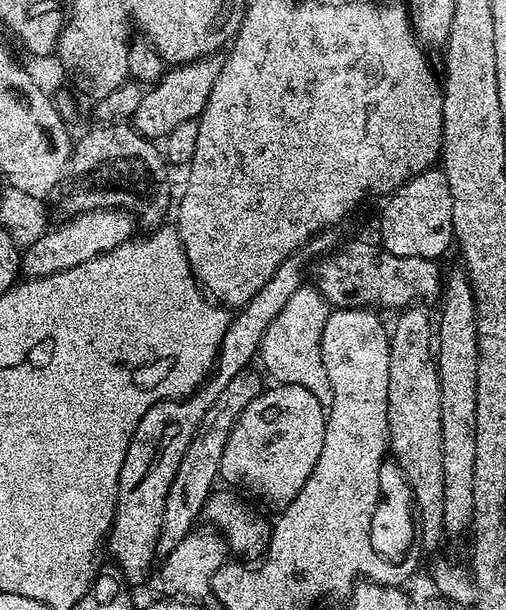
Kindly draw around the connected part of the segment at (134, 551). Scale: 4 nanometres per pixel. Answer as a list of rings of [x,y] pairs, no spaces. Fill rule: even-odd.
[[[297,254],[286,258],[278,270],[229,319],[228,329],[220,343],[220,352],[216,362],[203,385],[195,393],[182,400],[163,400],[146,414],[142,414],[142,422],[134,430],[130,438],[130,446],[126,450],[126,458],[122,462],[122,474],[118,478],[118,498],[116,513],[112,519],[112,529],[106,537],[106,552],[116,559],[115,567],[129,585],[140,584],[148,576],[158,560],[156,547],[160,541],[162,530],[162,510],[166,510],[166,494],[170,494],[170,482],[174,482],[174,474],[178,474],[178,466],[186,454],[186,446],[194,438],[206,410],[214,406],[218,394],[226,390],[229,382],[244,368],[249,367],[257,359],[260,343],[274,318],[278,318],[278,310],[286,306],[290,294],[298,290],[306,280],[306,264],[304,268],[303,255]]]

